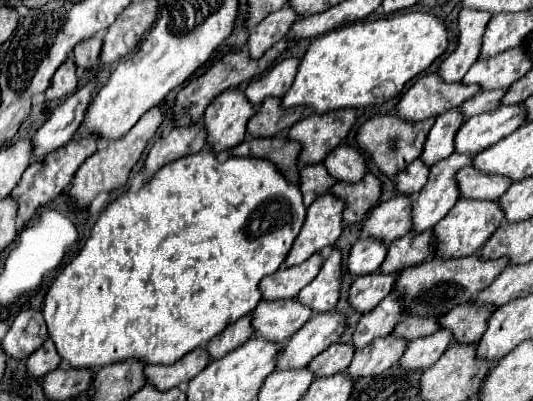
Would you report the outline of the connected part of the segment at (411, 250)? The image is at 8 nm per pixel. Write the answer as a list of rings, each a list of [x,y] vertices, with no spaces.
[[[431,230],[419,232],[419,236],[405,234],[389,244],[389,252],[385,262],[381,264],[381,272],[399,272],[407,266],[415,266],[431,258]]]

